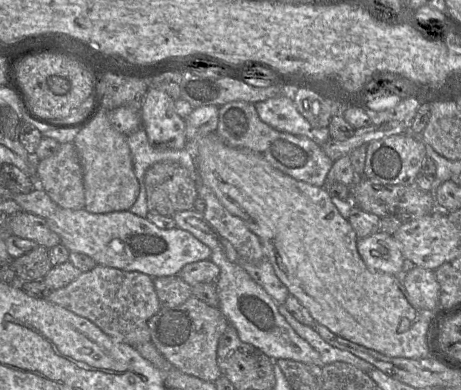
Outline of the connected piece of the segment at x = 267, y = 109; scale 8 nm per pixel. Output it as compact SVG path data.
M278 96L254 104L260 119L277 131L305 136L319 146L330 139L328 127L315 128L297 110L294 100Z

